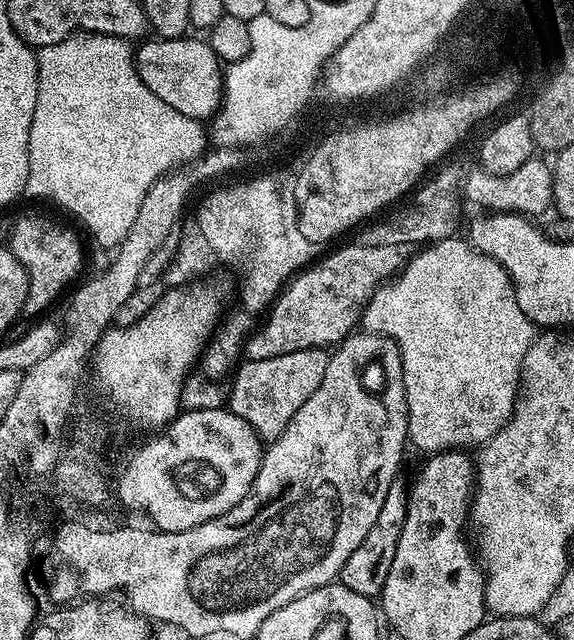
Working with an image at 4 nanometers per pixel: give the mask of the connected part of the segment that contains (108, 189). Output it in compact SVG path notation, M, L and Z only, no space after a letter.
M98 32L71 34L63 42L59 42L55 46L47 46L37 52L37 101L29 135L29 173L24 195L26 197L42 196L45 200L54 200L59 207L66 208L73 216L78 216L89 227L90 234L98 240L96 243L102 249L113 250L120 244L121 239L127 234L127 230L131 230L136 216L139 215L139 206L143 202L147 190L151 190L151 186L159 177L199 159L205 155L206 151L206 125L200 120L192 120L179 114L179 110L175 110L175 106L167 106L167 102L163 102L163 98L151 94L151 90L147 90L147 86L137 73L134 45L122 36L104 36Z

